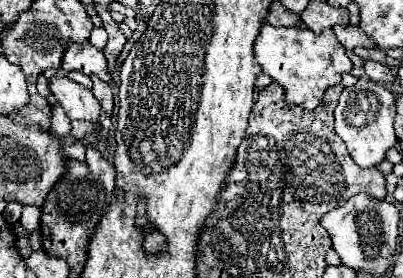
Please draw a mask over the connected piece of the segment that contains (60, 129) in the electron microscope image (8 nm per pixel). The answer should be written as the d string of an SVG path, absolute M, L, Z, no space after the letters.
M60 105L52 107L50 113L50 133L54 133L58 139L64 139L70 135L70 119L62 113Z

